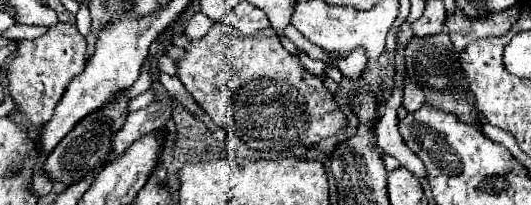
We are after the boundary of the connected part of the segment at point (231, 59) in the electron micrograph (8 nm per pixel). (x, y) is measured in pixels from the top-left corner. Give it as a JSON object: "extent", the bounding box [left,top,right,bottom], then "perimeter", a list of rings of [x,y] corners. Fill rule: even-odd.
{"extent":[177,24,347,160],"perimeter":[[[213,24],[201,40],[191,40],[187,56],[177,62],[177,70],[179,80],[187,92],[201,104],[201,108],[217,126],[241,138],[251,150],[265,152],[267,158],[303,160],[301,154],[307,152],[313,144],[329,136],[337,136],[347,128],[347,116],[343,114],[335,96],[327,92],[319,76],[307,72],[299,64],[299,58],[283,48],[273,28],[265,28],[247,36],[233,26]]]}

